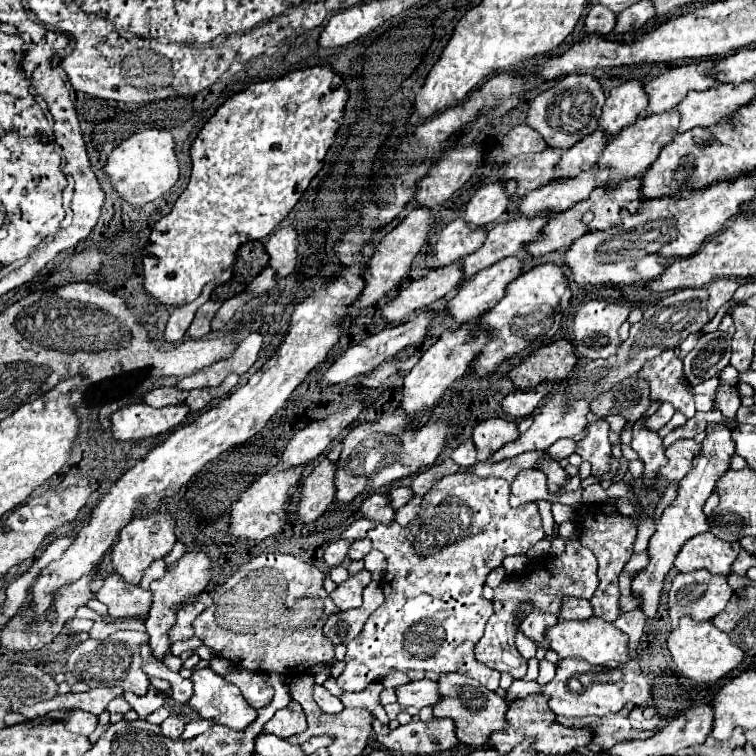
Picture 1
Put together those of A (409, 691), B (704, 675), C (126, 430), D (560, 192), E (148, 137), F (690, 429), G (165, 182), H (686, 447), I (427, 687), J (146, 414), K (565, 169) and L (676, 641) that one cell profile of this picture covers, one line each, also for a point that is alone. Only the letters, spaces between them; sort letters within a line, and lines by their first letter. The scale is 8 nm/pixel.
A I
B L
C J
D
E G
F
H
K

